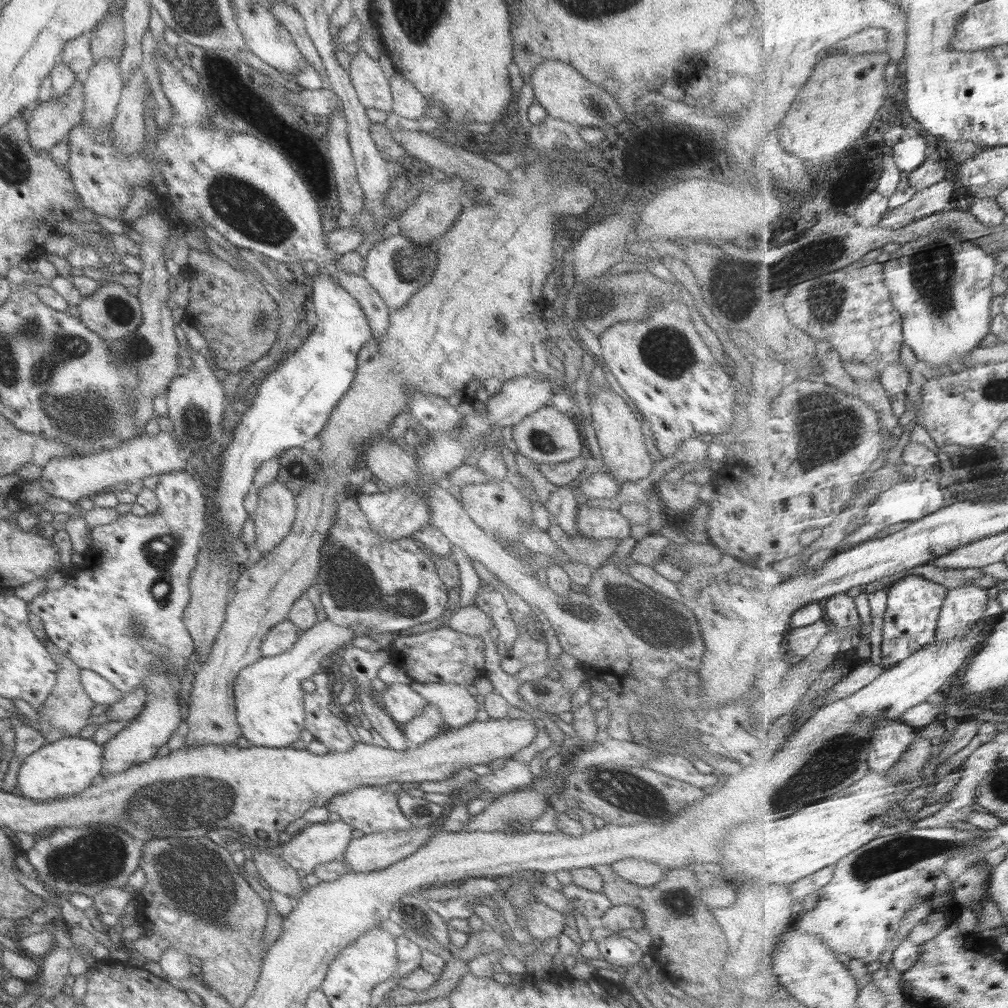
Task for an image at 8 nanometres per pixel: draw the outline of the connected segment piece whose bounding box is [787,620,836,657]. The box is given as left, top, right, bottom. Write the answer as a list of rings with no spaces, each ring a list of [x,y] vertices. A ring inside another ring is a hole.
[[[821,620],[805,628],[794,628],[794,630],[788,634],[787,640],[789,640],[791,650],[795,652],[795,655],[806,657],[809,656],[809,654],[813,654],[813,652],[819,648],[821,640],[835,629],[835,625],[828,620]]]

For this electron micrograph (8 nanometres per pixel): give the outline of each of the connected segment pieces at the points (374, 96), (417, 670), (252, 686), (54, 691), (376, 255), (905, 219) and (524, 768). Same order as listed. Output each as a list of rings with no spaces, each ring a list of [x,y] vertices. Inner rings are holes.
[[[358,49],[350,60],[347,72],[357,101],[363,108],[391,112],[393,100],[388,80],[383,77],[377,61],[373,61],[364,50]]]
[[[442,625],[412,636],[395,637],[389,645],[390,664],[400,668],[411,681],[453,683],[467,688],[477,676],[484,675],[484,644],[479,638],[467,637]]]
[[[326,619],[323,620],[322,622],[315,622],[315,624],[313,624],[313,626],[311,626],[309,629],[307,629],[307,631],[303,631],[301,632],[301,634],[299,634],[297,636],[297,640],[295,640],[295,643],[285,652],[283,652],[282,654],[277,654],[276,656],[271,656],[271,657],[261,657],[257,660],[257,662],[253,662],[253,664],[249,664],[249,666],[245,666],[245,668],[241,669],[240,671],[238,671],[235,682],[233,683],[232,686],[232,695],[233,695],[233,700],[234,700],[234,712],[235,712],[235,720],[237,722],[237,726],[239,726],[239,730],[240,730],[240,736],[243,736],[243,738],[245,738],[245,740],[247,740],[247,742],[249,742],[249,744],[251,746],[256,746],[256,747],[265,747],[265,748],[283,748],[283,747],[287,747],[289,746],[292,742],[295,742],[296,740],[298,740],[299,738],[299,732],[301,732],[301,730],[304,729],[304,711],[303,711],[303,695],[304,695],[304,691],[301,689],[300,685],[302,680],[305,680],[307,678],[309,678],[313,673],[317,672],[317,670],[319,670],[319,663],[321,663],[322,659],[325,659],[327,657],[330,657],[331,654],[333,654],[333,652],[337,652],[337,649],[340,649],[341,647],[345,648],[345,646],[347,646],[347,644],[349,644],[353,638],[357,637],[357,636],[367,636],[367,635],[357,635],[357,632],[351,631],[345,627],[339,627],[339,626],[335,626],[333,625],[333,623],[327,621]]]
[[[29,613],[28,624],[33,635],[35,635],[36,638],[40,640],[41,644],[45,646],[45,649],[53,660],[53,663],[56,664],[55,682],[43,704],[41,704],[41,706],[36,710],[36,723],[37,726],[39,726],[37,731],[42,734],[43,745],[45,743],[55,742],[58,738],[78,736],[79,732],[81,732],[85,726],[90,724],[87,719],[90,716],[89,711],[94,707],[94,704],[89,700],[89,697],[86,696],[85,691],[81,686],[79,680],[80,668],[65,658],[63,654],[60,654],[55,646],[50,645],[49,640],[47,640],[44,634],[42,624],[37,616],[33,616],[33,614]]]
[[[395,234],[373,244],[371,250],[367,252],[365,266],[362,267],[363,278],[379,295],[388,310],[395,310],[401,308],[409,297],[429,280],[435,261],[433,244],[425,247],[415,245],[405,237]]]
[[[947,178],[922,190],[915,192],[912,199],[902,205],[890,208],[881,219],[879,226],[889,229],[899,229],[914,222],[918,218],[925,218],[948,209],[951,194],[957,182]]]
[[[512,756],[506,758],[503,767],[490,770],[475,780],[481,790],[491,792],[493,797],[528,786],[532,781],[533,776],[529,772],[528,765],[519,763]]]

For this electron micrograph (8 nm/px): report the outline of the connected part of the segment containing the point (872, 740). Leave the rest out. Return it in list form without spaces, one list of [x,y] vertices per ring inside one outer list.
[[[889,721],[869,734],[869,766],[875,772],[888,772],[913,746],[916,728],[903,721]]]

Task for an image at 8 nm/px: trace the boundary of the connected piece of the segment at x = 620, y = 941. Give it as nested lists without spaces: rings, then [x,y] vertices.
[[[613,933],[596,941],[600,958],[620,970],[623,966],[640,963],[641,951],[631,940]]]

